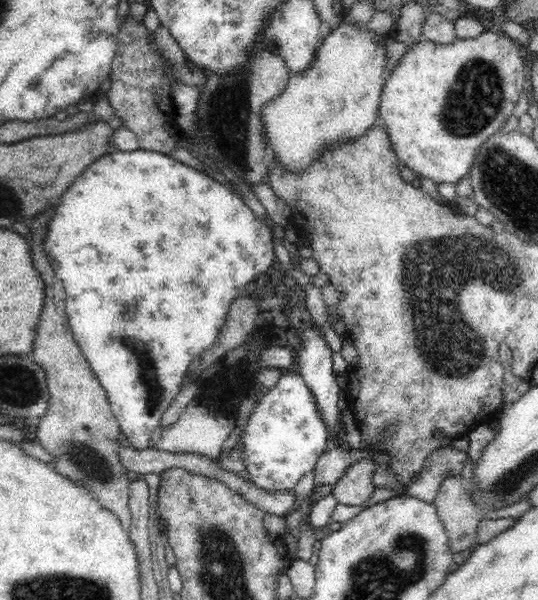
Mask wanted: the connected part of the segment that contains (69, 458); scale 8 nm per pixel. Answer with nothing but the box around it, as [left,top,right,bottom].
[28,211,132,532]

